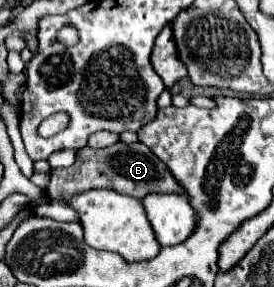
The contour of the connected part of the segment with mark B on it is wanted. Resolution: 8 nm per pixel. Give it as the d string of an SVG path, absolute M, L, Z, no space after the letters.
M117 141L115 145L105 149L91 149L91 147L79 149L77 161L71 167L51 169L51 181L45 189L45 195L49 201L57 201L57 199L61 201L61 199L71 199L89 189L113 189L117 193L131 195L135 199L143 199L151 193L177 193L177 195L189 197L187 191L171 175L167 165L161 159L157 159L139 141L131 145Z

